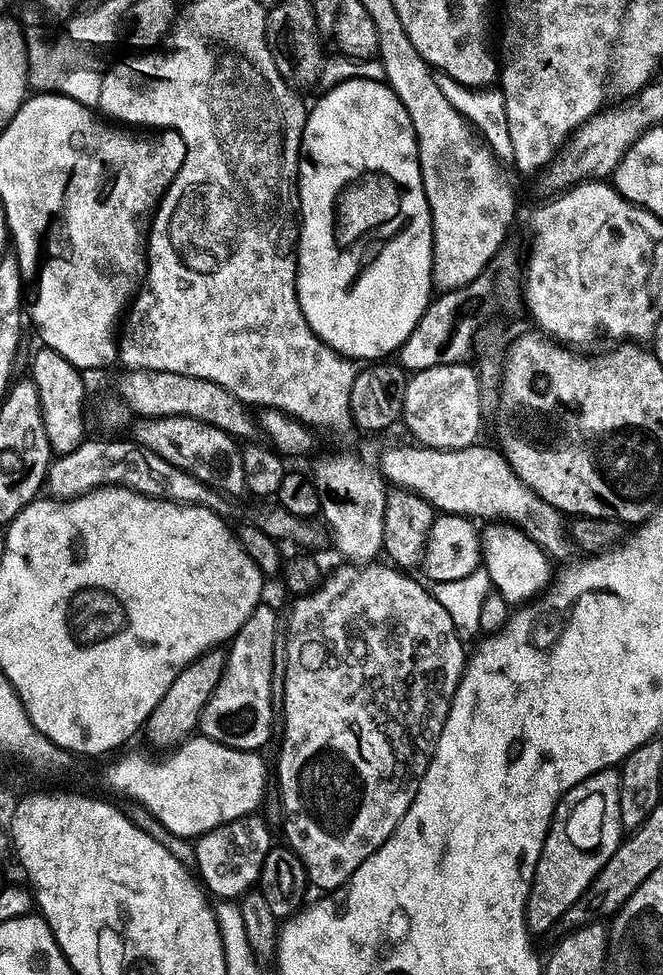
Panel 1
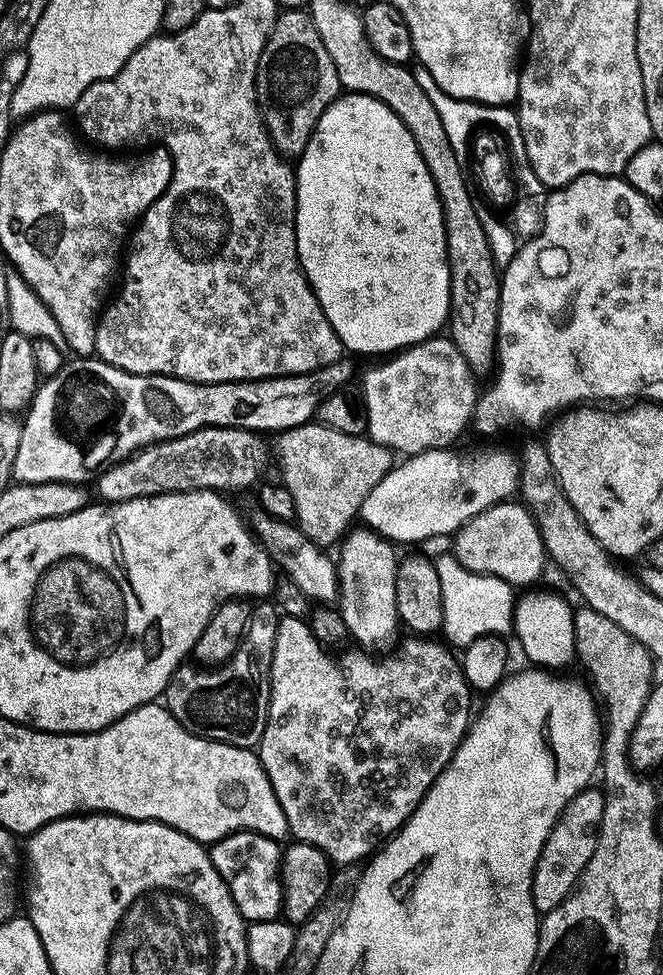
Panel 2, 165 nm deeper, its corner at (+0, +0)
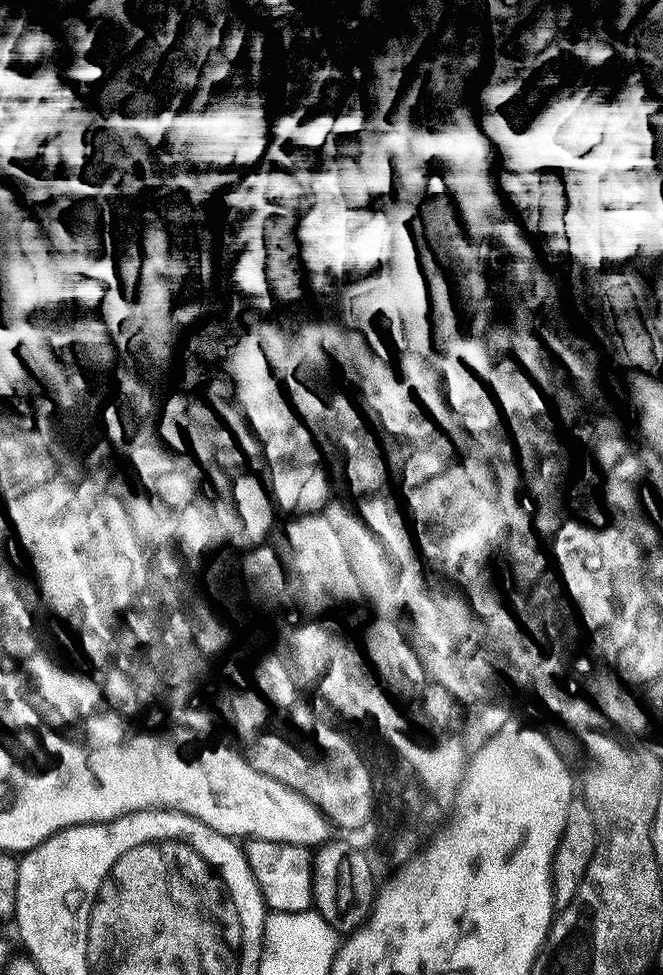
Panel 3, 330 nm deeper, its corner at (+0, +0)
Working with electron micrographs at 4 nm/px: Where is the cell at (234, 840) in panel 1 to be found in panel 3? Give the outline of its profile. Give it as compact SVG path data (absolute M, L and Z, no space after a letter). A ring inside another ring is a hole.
M249 839L246 851L250 870L254 870L254 878L272 912L297 916L303 912L313 911L316 869L313 853L309 849L299 848L293 844L275 844L269 840Z

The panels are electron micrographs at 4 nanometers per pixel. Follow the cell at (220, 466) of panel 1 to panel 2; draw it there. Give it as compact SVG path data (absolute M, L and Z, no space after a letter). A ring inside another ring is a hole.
M259 510L250 516L250 528L257 537L258 543L272 558L272 563L302 594L320 606L332 606L340 599L340 569L337 561L332 560L327 551L314 544L303 535L295 523L283 524L280 520L270 518L270 514Z

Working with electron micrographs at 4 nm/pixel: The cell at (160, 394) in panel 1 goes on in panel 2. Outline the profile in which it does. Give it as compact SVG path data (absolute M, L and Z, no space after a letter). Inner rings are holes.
M311 422L302 427L298 427L296 429L292 429L288 432L281 433L279 435L278 440L280 440L280 444L276 450L275 447L275 455L276 452L278 454L278 471L283 475L283 486L284 488L290 490L290 494L294 497L295 504L295 514L296 514L296 525L297 528L300 529L300 532L303 533L304 536L310 538L312 542L318 547L330 550L331 547L337 547L344 539L345 536L349 533L349 530L353 527L351 526L354 518L355 520L359 517L360 510L366 502L366 498L370 496L376 486L386 478L387 474L390 473L393 468L396 466L396 456L395 453L389 451L388 448L383 447L381 444L375 443L371 438L366 436L354 436L354 435L346 435L341 434L336 430L330 430L329 427L326 427L324 424L319 422Z

